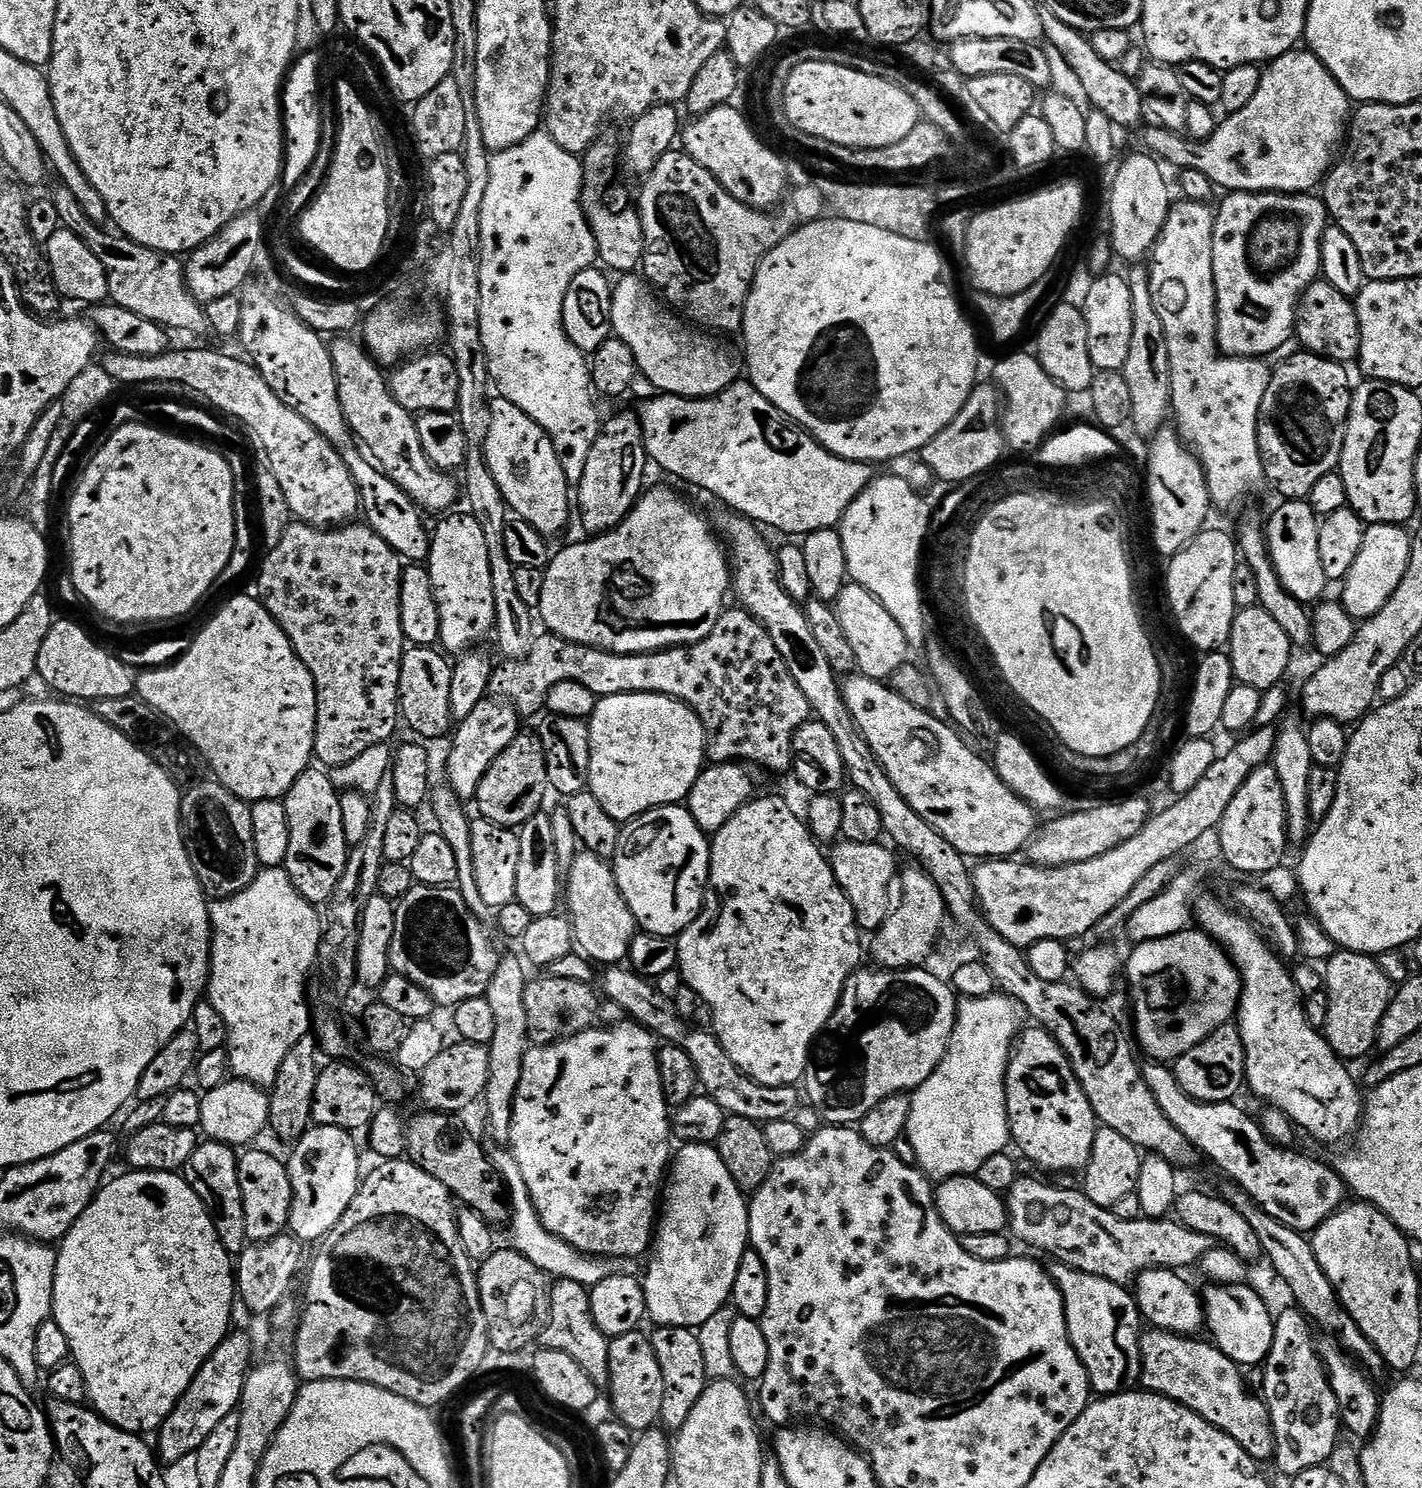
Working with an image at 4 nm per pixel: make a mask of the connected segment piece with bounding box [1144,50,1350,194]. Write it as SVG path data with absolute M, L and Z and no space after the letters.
M1293 50L1278 59L1271 61L1263 69L1260 85L1258 86L1258 94L1254 94L1254 99L1247 106L1242 106L1242 110L1225 115L1223 119L1216 125L1216 132L1208 140L1203 143L1197 142L1191 138L1185 138L1181 133L1171 132L1159 126L1145 127L1144 144L1149 153L1155 156L1161 162L1170 163L1176 167L1176 170L1193 168L1202 174L1206 174L1208 181L1217 189L1224 188L1225 193L1230 192L1290 192L1293 194L1308 194L1313 190L1319 189L1323 185L1327 175L1332 171L1338 160L1338 153L1341 151L1342 145L1345 143L1346 137L1350 131L1350 110L1348 112L1348 104L1350 98L1344 93L1344 88L1330 74L1330 70L1321 62L1311 50Z

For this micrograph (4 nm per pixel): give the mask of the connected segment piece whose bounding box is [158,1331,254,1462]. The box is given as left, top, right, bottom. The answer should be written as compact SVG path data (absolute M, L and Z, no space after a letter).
M235 1332L225 1336L214 1354L210 1354L210 1358L204 1361L194 1382L190 1382L186 1394L182 1394L174 1410L160 1425L158 1456L161 1461L173 1462L184 1455L195 1453L202 1446L202 1442L206 1442L206 1437L212 1433L214 1426L218 1426L218 1422L222 1422L226 1414L239 1409L244 1378L253 1367L254 1359L252 1360L251 1338L244 1332Z

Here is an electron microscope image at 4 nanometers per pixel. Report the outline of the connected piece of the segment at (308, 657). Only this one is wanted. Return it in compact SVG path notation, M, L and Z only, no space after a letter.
M294 522L286 530L286 534L282 534L282 542L278 542L278 546L267 549L266 555L268 557L265 558L260 573L258 573L259 568L255 573L255 576L257 575L257 593L255 592L255 595L261 606L272 615L274 622L278 622L278 626L286 634L286 638L290 638L298 658L304 663L306 670L310 670L310 674L314 678L316 733L314 734L313 757L325 769L340 768L344 764L354 762L354 758L358 758L358 754L366 754L366 750L370 750L370 746L388 744L391 741L391 736L396 732L396 723L399 725L402 720L400 714L400 667L406 651L406 641L402 630L400 587L402 586L402 574L405 565L402 563L402 557L386 542L386 538L382 538L364 522L349 522L343 526L329 526L327 528L318 528L315 524Z

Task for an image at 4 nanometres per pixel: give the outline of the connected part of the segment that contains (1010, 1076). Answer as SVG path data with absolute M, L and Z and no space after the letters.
M1039 1026L1025 1027L1016 1037L1012 1055L1008 1061L1008 1073L1004 1079L1008 1127L1014 1144L1024 1151L1032 1164L1044 1172L1076 1172L1088 1167L1098 1121L1066 1054L1049 1032Z

